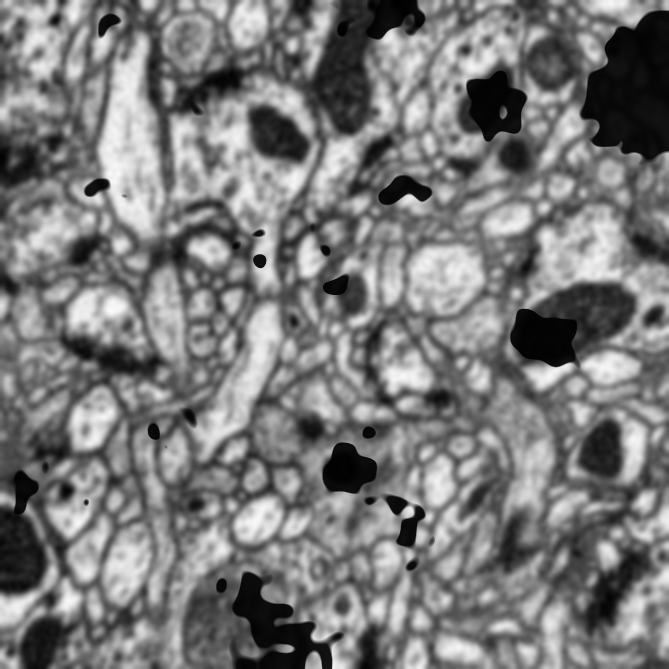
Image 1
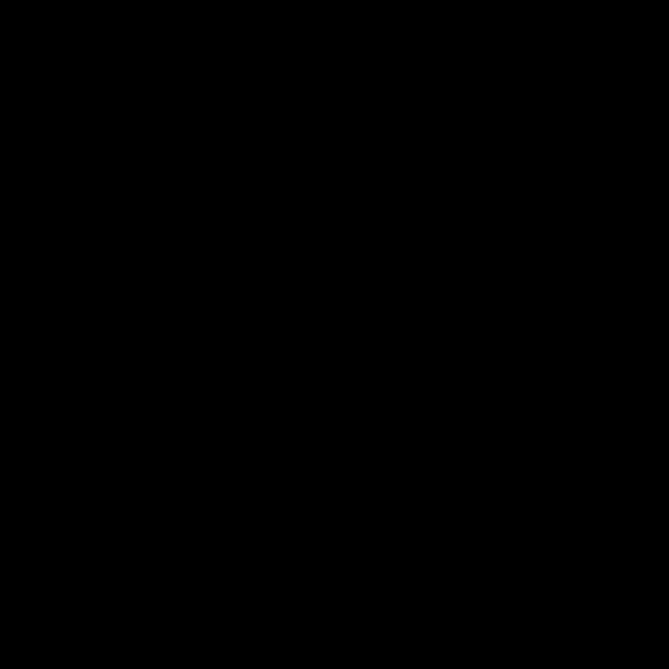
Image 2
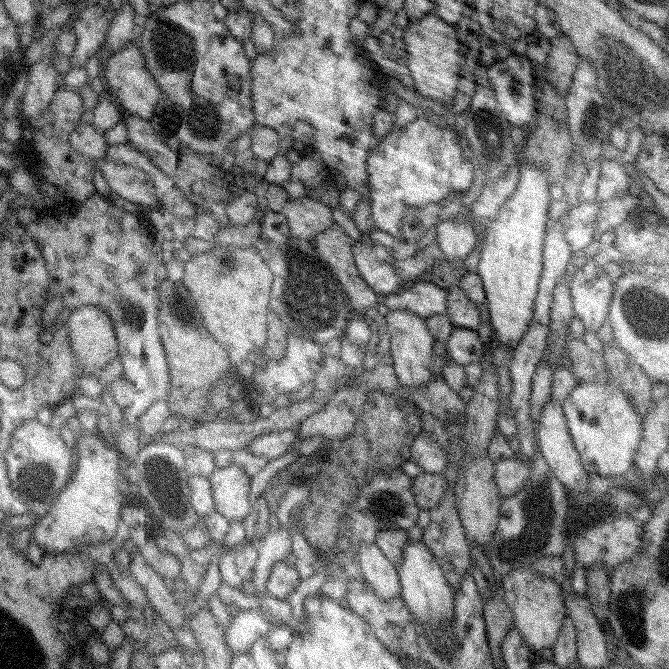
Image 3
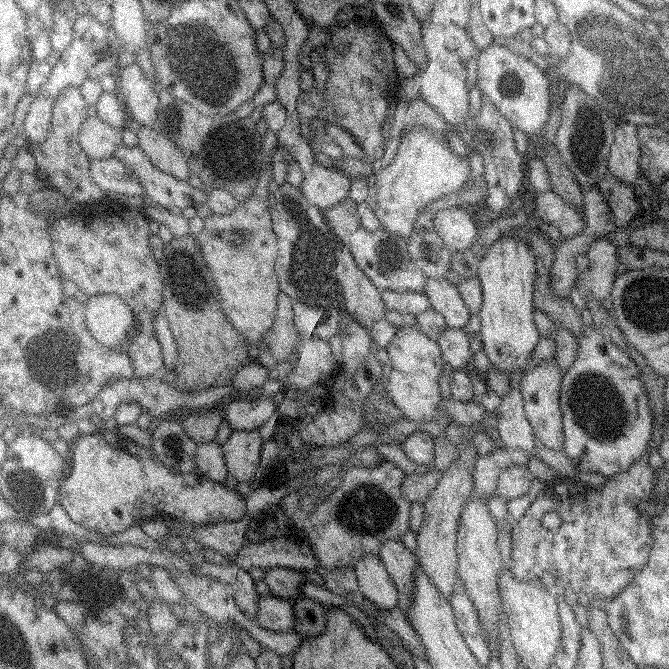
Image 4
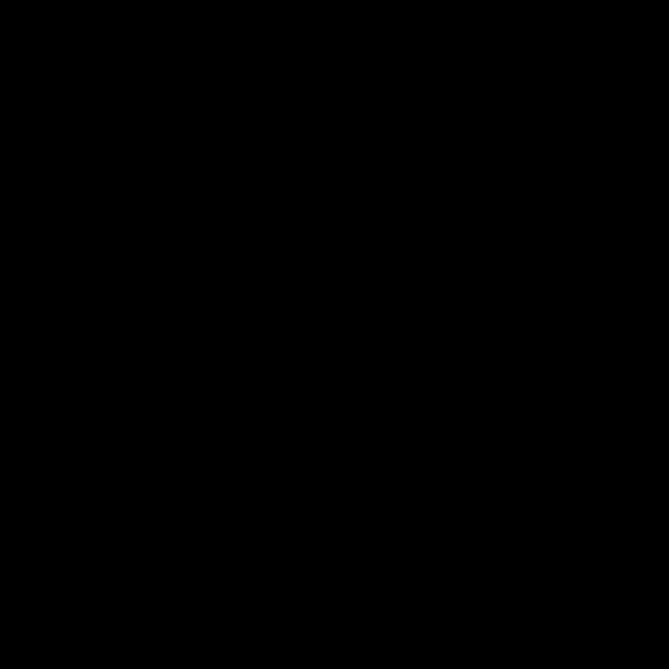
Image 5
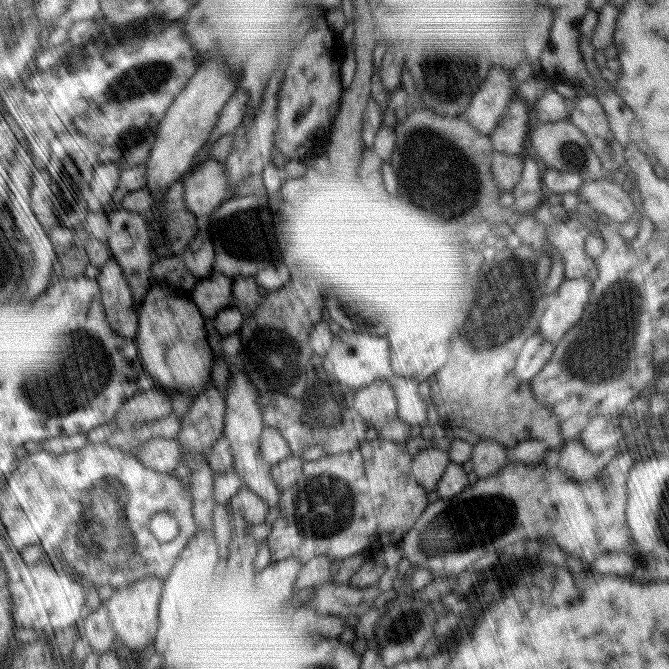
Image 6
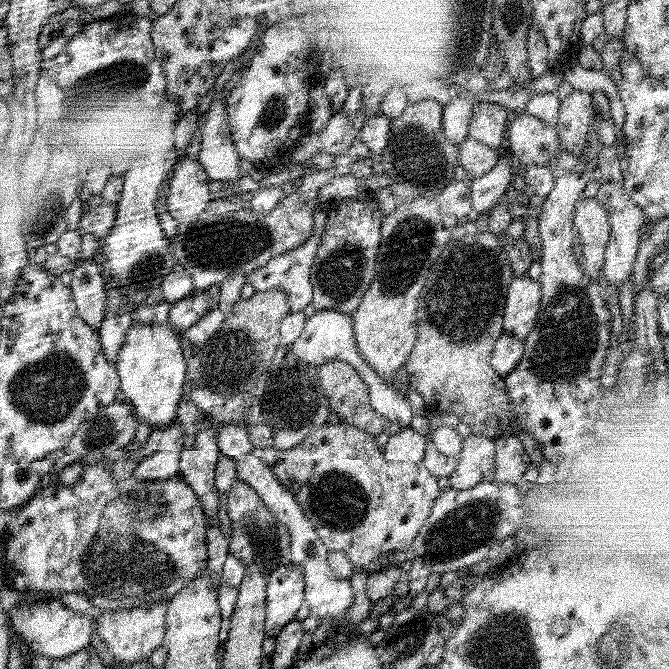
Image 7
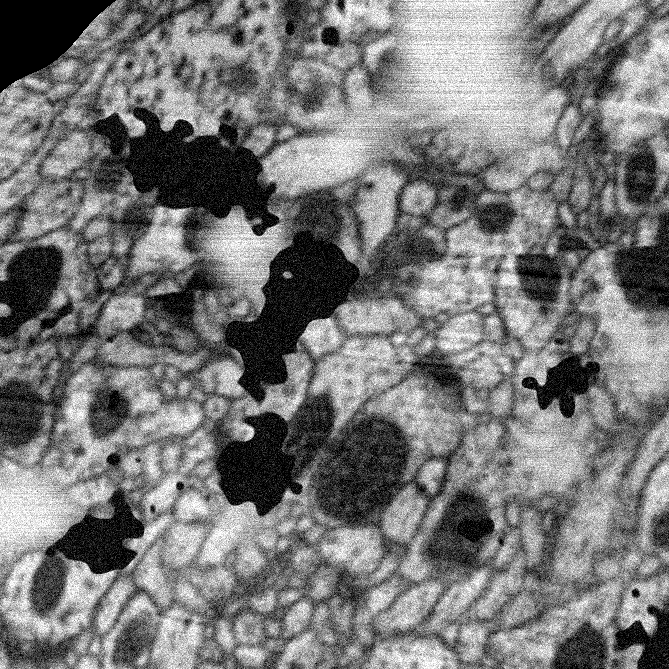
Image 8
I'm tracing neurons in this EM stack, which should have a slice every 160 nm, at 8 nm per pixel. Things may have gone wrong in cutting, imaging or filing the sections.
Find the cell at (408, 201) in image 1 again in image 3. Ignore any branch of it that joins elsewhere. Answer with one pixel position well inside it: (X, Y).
(306, 216)

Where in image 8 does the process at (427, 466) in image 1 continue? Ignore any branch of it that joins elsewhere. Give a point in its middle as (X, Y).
(458, 332)

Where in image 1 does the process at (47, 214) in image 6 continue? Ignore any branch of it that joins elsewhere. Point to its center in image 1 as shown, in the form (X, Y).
(103, 323)

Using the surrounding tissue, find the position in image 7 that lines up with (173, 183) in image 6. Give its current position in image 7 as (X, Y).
(157, 193)

